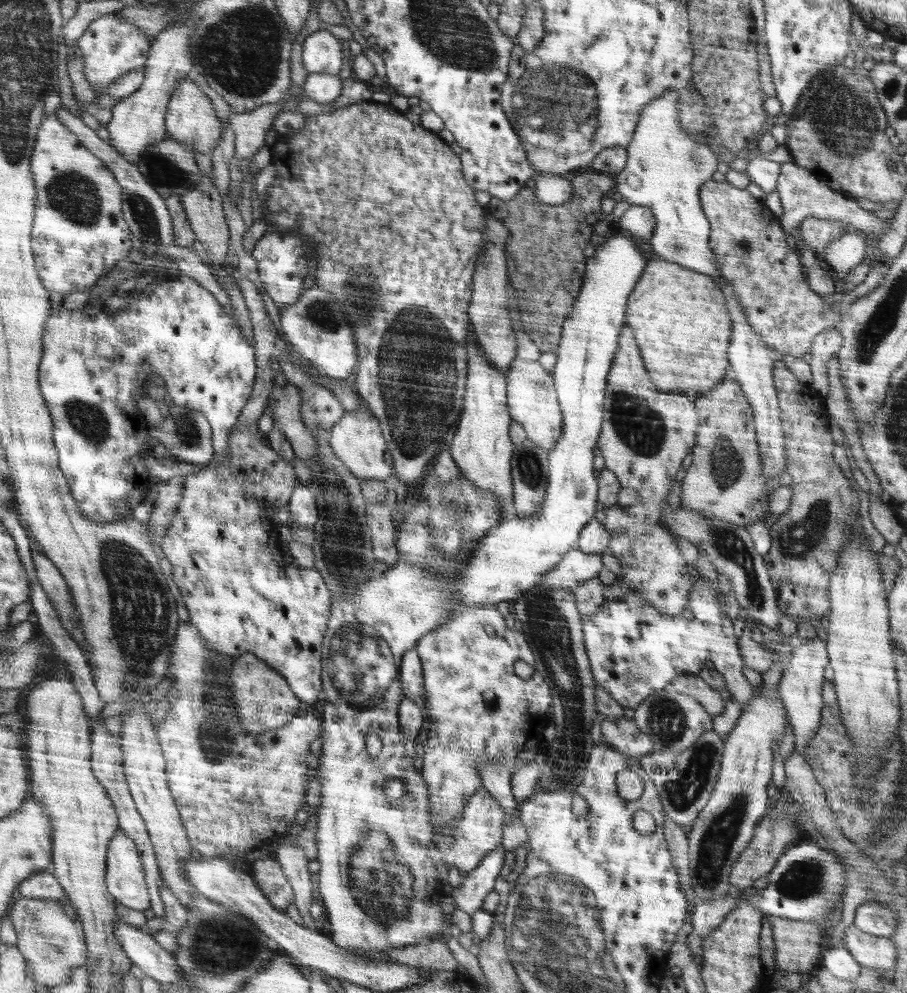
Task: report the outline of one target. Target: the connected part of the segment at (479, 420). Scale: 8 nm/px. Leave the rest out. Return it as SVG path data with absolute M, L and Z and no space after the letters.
M468 323L467 329L465 347L468 356L468 380L464 393L464 412L448 449L460 474L468 477L483 491L492 493L499 502L502 514L513 504L512 458L516 447L509 436L514 420L508 405L508 376L494 370L492 362L477 343L473 325Z

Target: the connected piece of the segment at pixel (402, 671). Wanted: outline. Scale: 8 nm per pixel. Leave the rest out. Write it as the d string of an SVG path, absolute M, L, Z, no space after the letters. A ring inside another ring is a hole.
M416 649L406 651L398 667L405 698L424 705L423 666Z

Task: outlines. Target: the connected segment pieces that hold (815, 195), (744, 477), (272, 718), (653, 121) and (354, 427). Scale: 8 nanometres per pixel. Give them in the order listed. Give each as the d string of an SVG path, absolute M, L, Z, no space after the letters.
M782 163L781 171L775 188L780 195L783 208L783 215L780 216L782 228L787 232L786 236L792 239L792 231L801 226L805 219L814 216L824 220L839 220L842 224L847 224L853 231L861 230L866 235L884 236L889 232L890 223L883 218L875 216L871 210L861 208L854 198L845 197L838 192L828 188L822 180L816 178L814 174L808 172L801 166L792 163Z
M724 380L714 388L712 396L696 398L696 414L700 418L693 461L681 481L681 508L690 508L702 517L720 519L732 525L748 527L766 517L766 477L762 476L758 444L754 440L753 408L743 389L734 380Z
M245 653L237 658L231 672L231 691L235 694L238 722L242 730L252 736L260 736L262 732L276 730L288 724L296 716L301 703L289 681L252 653Z
M668 89L651 100L642 112L642 124L633 132L634 144L628 144L628 162L624 170L615 173L615 190L630 205L646 206L656 216L657 226L648 240L654 257L694 268L696 272L720 278L718 264L714 262L709 236L712 225L701 204L701 187L712 179L718 168L718 159L710 145L697 141L681 129L679 92Z
M360 404L354 411L346 411L329 430L331 434L329 445L346 468L362 480L373 478L384 481L388 476L392 476L393 458L388 452L388 441L382 438L383 432L380 432L380 427L381 424L378 424L378 418L373 415L373 412L364 404Z

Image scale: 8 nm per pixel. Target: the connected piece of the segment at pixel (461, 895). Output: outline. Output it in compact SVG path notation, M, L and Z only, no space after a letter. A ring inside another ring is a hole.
M498 848L481 861L474 871L462 876L460 887L448 888L447 892L456 902L458 910L472 915L482 909L485 896L494 891L494 882L499 875L504 875L504 848Z

